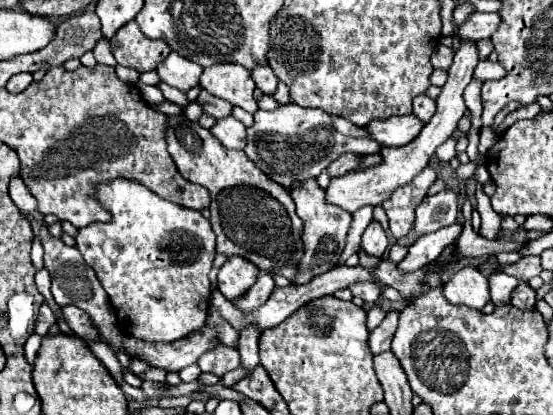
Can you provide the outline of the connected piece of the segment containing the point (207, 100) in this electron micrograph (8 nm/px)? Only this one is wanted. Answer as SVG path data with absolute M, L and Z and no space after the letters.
M200 88L200 94L198 94L196 102L202 106L202 112L208 114L208 116L212 116L212 118L224 118L224 116L228 116L230 110L232 110L232 104L230 104L230 102L212 96L212 94L206 92L204 88Z

